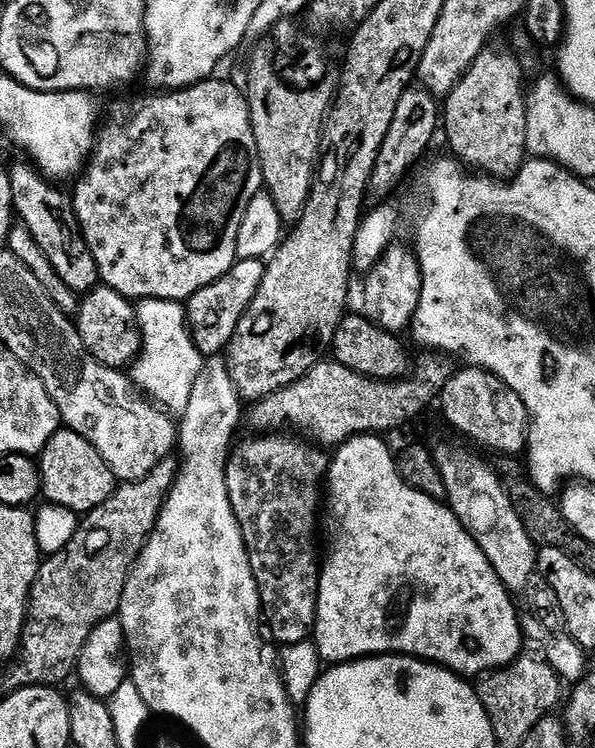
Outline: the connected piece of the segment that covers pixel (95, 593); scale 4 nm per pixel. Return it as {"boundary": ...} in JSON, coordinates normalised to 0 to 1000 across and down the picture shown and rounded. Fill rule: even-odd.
{"boundary":[[[291,611],[274,614],[257,626],[254,632],[237,642],[200,648],[190,660],[173,674],[146,686],[133,699],[131,709],[111,733],[82,742],[67,755],[64,769],[49,791],[49,825],[61,832],[67,844],[61,848],[62,864],[42,862],[37,869],[40,880],[18,886],[5,909],[3,917],[10,925],[72,913],[81,901],[96,896],[104,901],[111,890],[133,881],[134,872],[150,853],[150,848],[178,828],[187,828],[200,820],[203,797],[210,781],[242,730],[242,723],[255,711],[262,695],[276,678],[277,666],[301,635],[301,619]],[[47,893],[61,893],[61,904],[34,904],[34,898],[47,898]]]}

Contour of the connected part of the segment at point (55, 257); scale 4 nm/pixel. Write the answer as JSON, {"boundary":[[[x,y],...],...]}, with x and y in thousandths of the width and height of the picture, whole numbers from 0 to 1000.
{"boundary":[[[25,219],[15,229],[20,275],[29,290],[37,291],[54,321],[74,340],[101,372],[121,389],[146,393],[166,381],[166,364],[128,297],[123,269],[91,254],[86,242],[50,219]]]}

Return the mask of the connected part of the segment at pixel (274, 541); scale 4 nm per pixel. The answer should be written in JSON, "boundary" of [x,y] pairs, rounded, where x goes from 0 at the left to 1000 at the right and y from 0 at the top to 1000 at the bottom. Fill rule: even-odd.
{"boundary":[[[437,580],[432,588],[410,588],[388,600],[383,612],[382,631],[378,634],[383,646],[383,664],[390,672],[390,680],[397,689],[397,697],[403,701],[410,727],[417,733],[417,750],[424,758],[424,766],[430,774],[430,782],[437,790],[437,806],[442,817],[452,818],[450,829],[457,833],[457,850],[466,856],[466,862],[508,860],[519,854],[526,840],[531,836],[531,795],[538,787],[538,762],[541,758],[539,745],[531,745],[531,689],[538,684],[538,668],[541,674],[541,638],[548,631],[548,610],[536,604],[536,598],[523,592],[503,594],[497,588],[482,588],[477,580]]]}

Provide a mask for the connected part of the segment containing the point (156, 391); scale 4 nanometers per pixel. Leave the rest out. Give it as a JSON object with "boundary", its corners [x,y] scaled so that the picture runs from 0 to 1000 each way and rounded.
{"boundary":[[[242,400],[230,402],[227,414],[235,437],[237,471],[218,495],[222,511],[240,525],[249,524],[245,527],[267,541],[311,547],[326,511],[326,503],[311,497],[314,493],[324,496],[329,489],[324,487],[328,472],[311,410],[292,401]]]}

